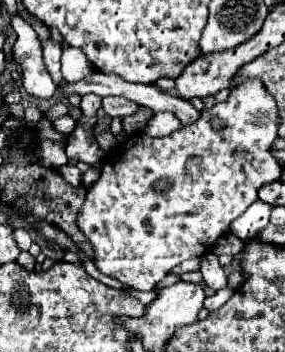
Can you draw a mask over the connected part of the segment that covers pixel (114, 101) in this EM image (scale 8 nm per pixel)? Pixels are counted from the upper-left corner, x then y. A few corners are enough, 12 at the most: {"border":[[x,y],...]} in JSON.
{"border":[[105,97],[103,109],[109,117],[127,117],[139,105],[125,97]]}

